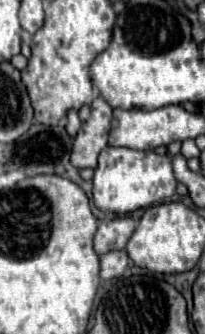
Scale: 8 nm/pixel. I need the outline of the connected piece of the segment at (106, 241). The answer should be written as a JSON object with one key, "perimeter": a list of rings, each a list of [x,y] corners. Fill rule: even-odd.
{"perimeter":[[[116,217],[110,221],[100,221],[94,237],[94,251],[98,255],[104,255],[112,249],[124,249],[134,229],[136,221],[132,217]]]}

